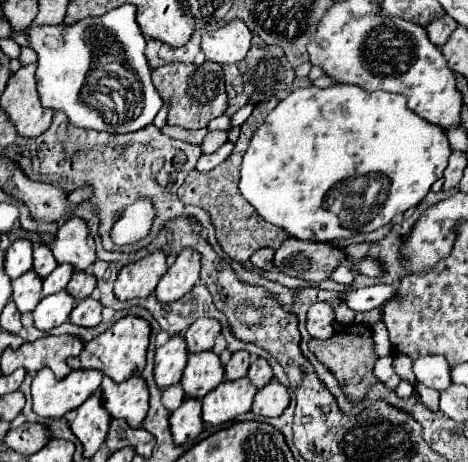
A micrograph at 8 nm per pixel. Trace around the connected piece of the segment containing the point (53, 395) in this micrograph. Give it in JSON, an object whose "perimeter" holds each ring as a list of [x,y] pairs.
{"perimeter":[[[43,367],[31,385],[33,411],[45,419],[61,419],[97,393],[101,379],[101,371],[71,371],[63,381],[57,381],[53,371]]]}

